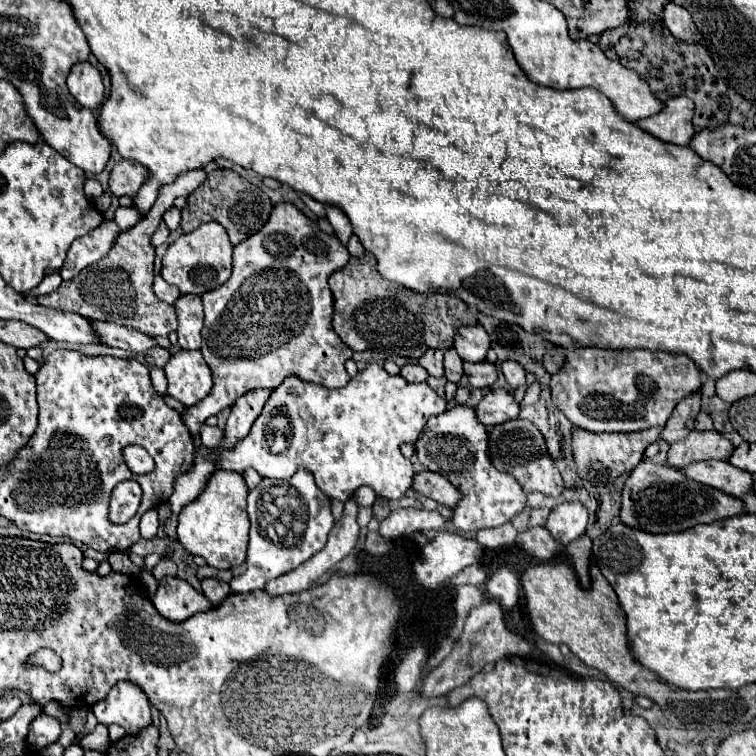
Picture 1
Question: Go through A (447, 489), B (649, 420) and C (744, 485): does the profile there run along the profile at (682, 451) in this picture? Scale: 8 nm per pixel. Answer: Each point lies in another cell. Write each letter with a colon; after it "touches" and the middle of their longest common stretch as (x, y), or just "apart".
A: apart
B: apart
C: touches (704, 460)

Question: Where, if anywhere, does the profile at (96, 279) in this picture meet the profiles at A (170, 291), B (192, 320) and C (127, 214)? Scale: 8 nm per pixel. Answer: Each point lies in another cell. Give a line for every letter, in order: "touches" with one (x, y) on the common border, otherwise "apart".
A: touches (157, 295)
B: touches (177, 317)
C: touches (133, 226)

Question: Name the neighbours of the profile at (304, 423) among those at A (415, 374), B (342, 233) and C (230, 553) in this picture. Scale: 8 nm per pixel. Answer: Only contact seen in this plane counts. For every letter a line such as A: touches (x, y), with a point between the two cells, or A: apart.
A: touches (409, 381)
B: apart
C: touches (231, 470)

